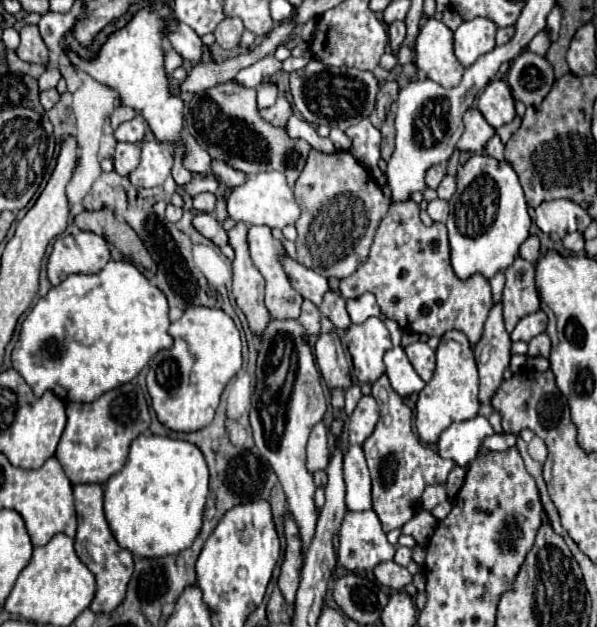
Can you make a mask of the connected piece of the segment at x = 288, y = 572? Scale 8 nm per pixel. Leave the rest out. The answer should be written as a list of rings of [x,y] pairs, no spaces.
[[[286,517],[286,553],[284,563],[278,579],[278,587],[290,607],[294,607],[294,593],[300,585],[300,573],[304,565],[304,553],[302,553],[302,539],[298,533],[298,525],[292,517]]]

